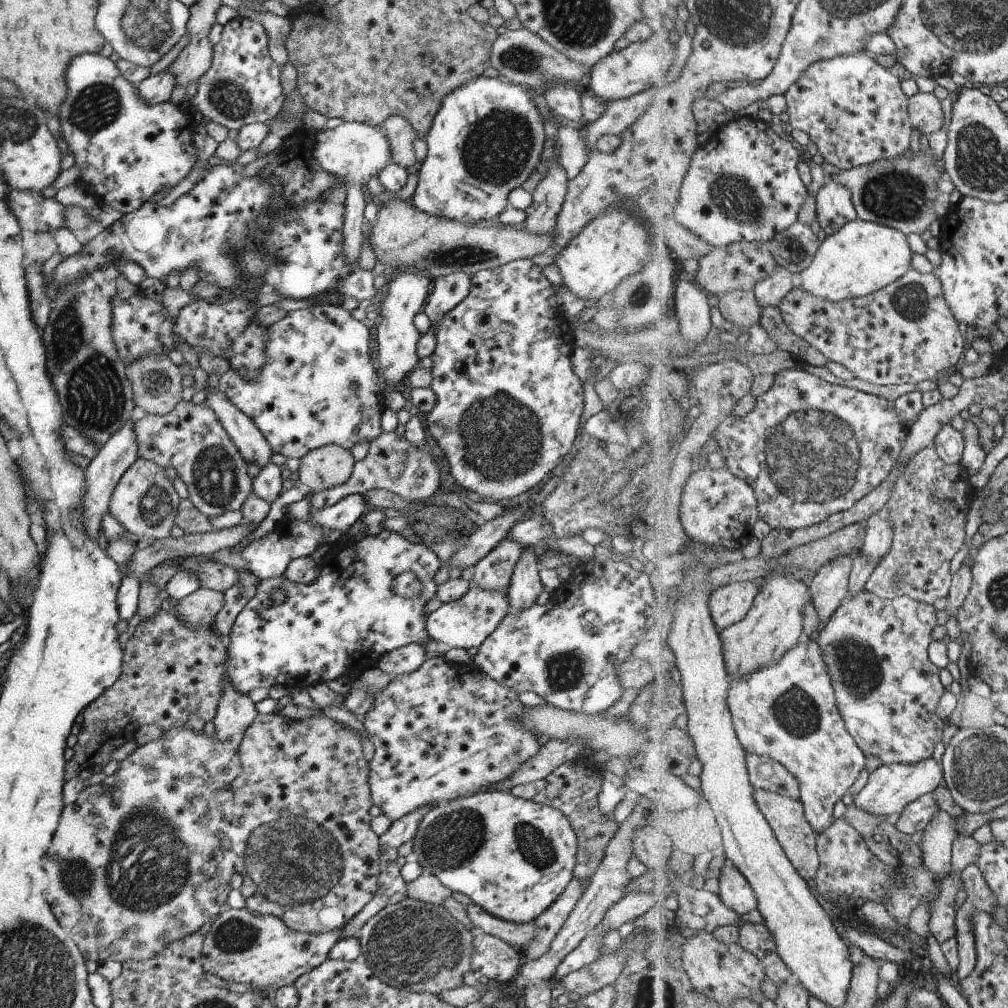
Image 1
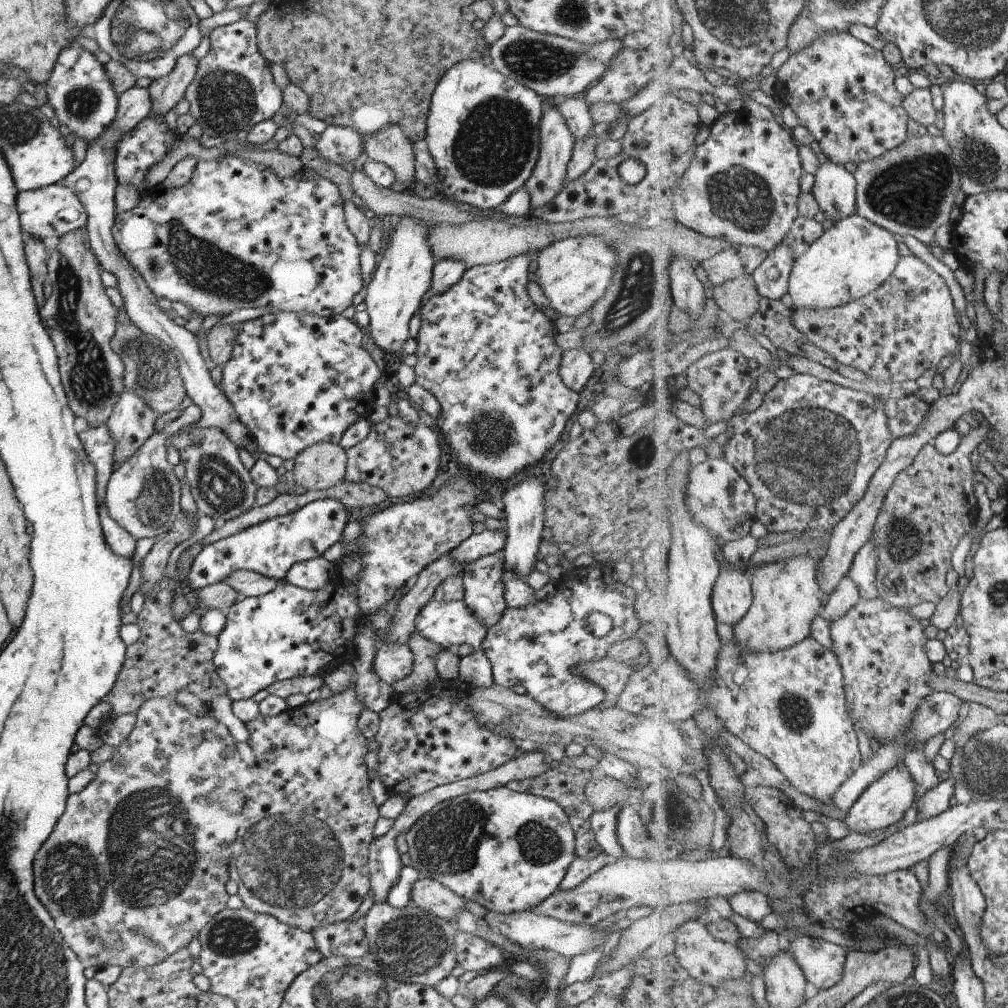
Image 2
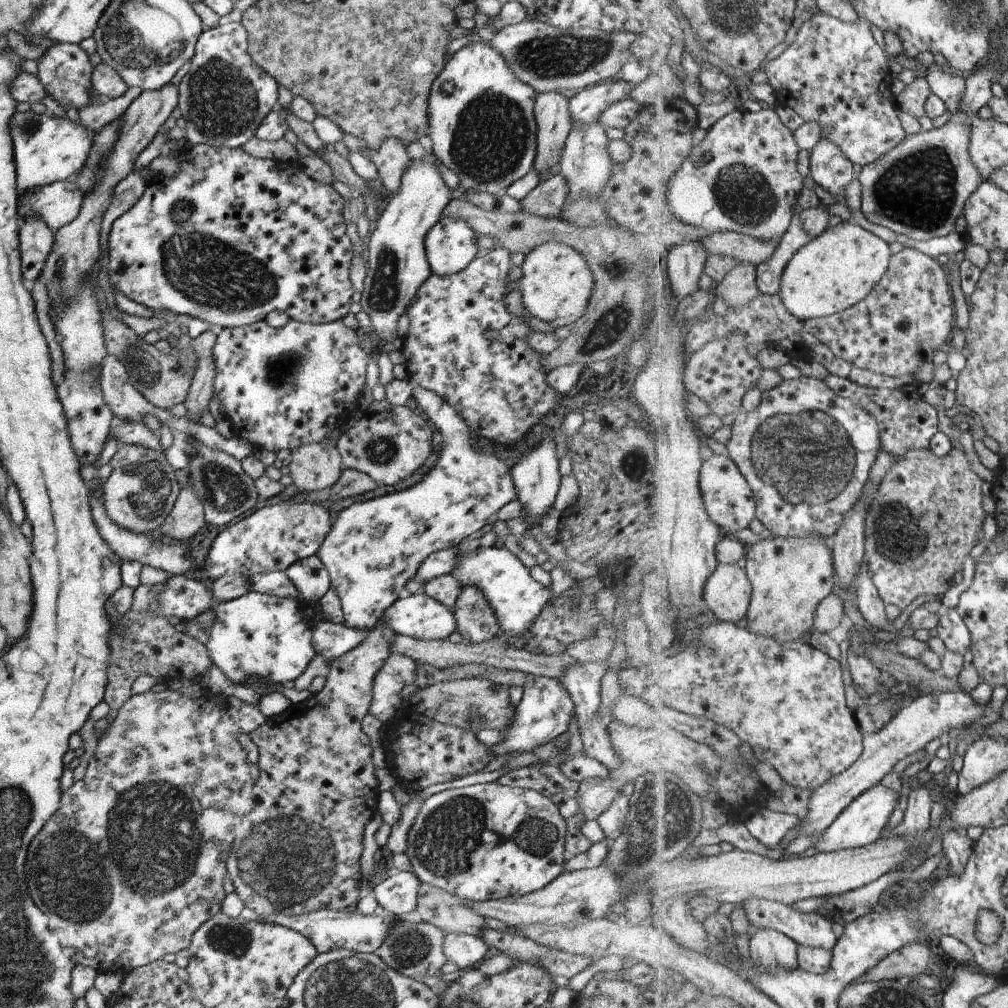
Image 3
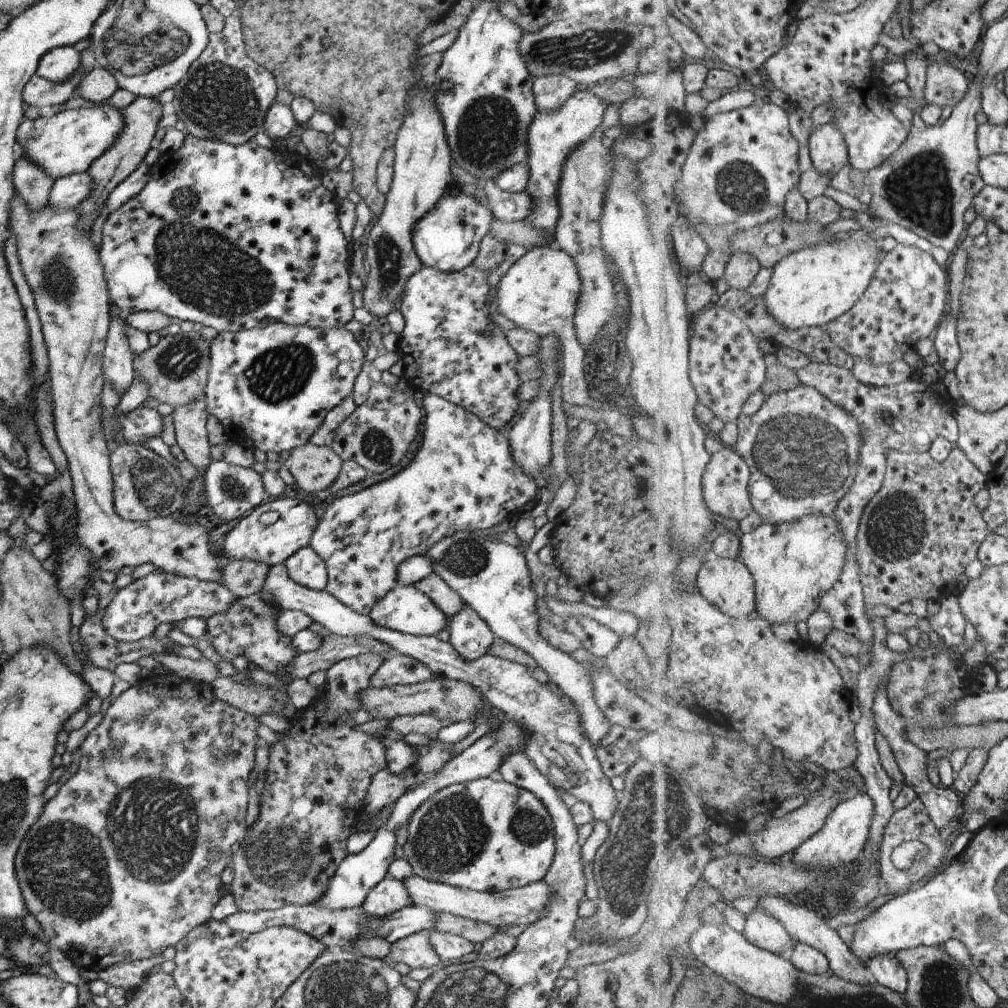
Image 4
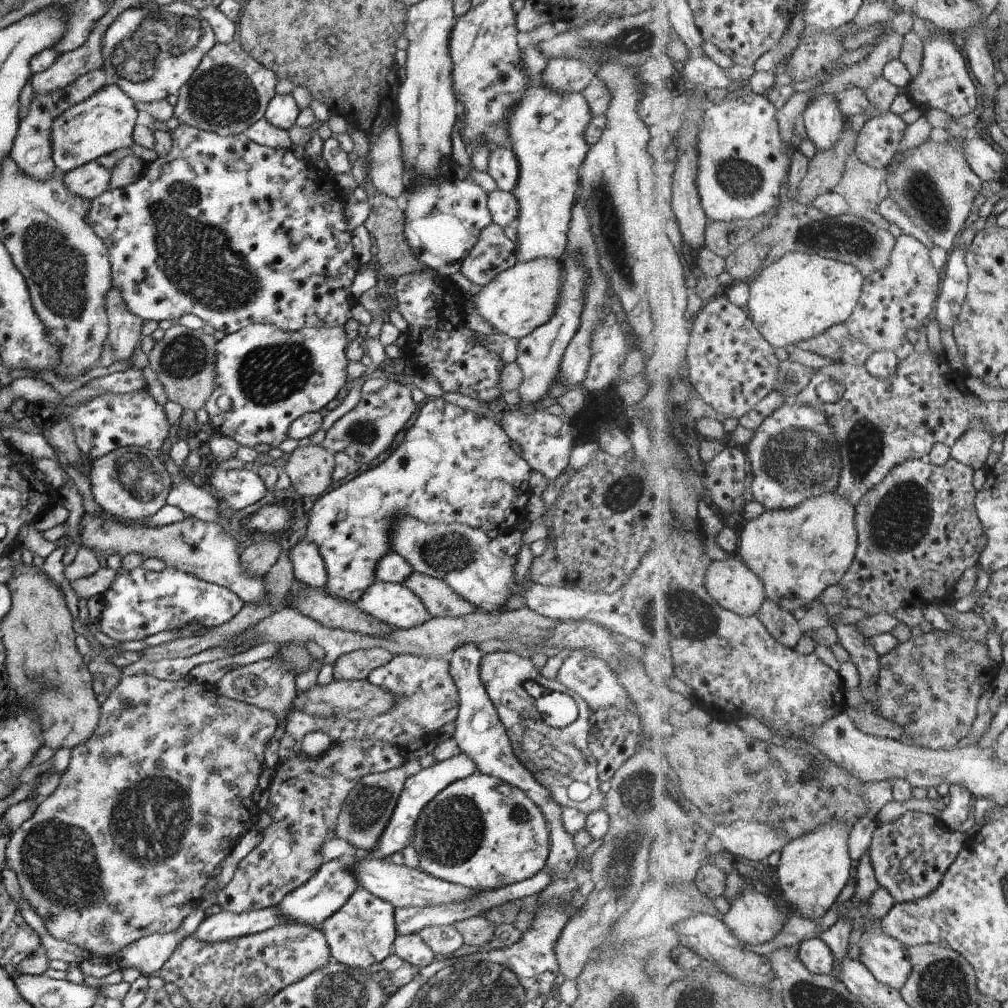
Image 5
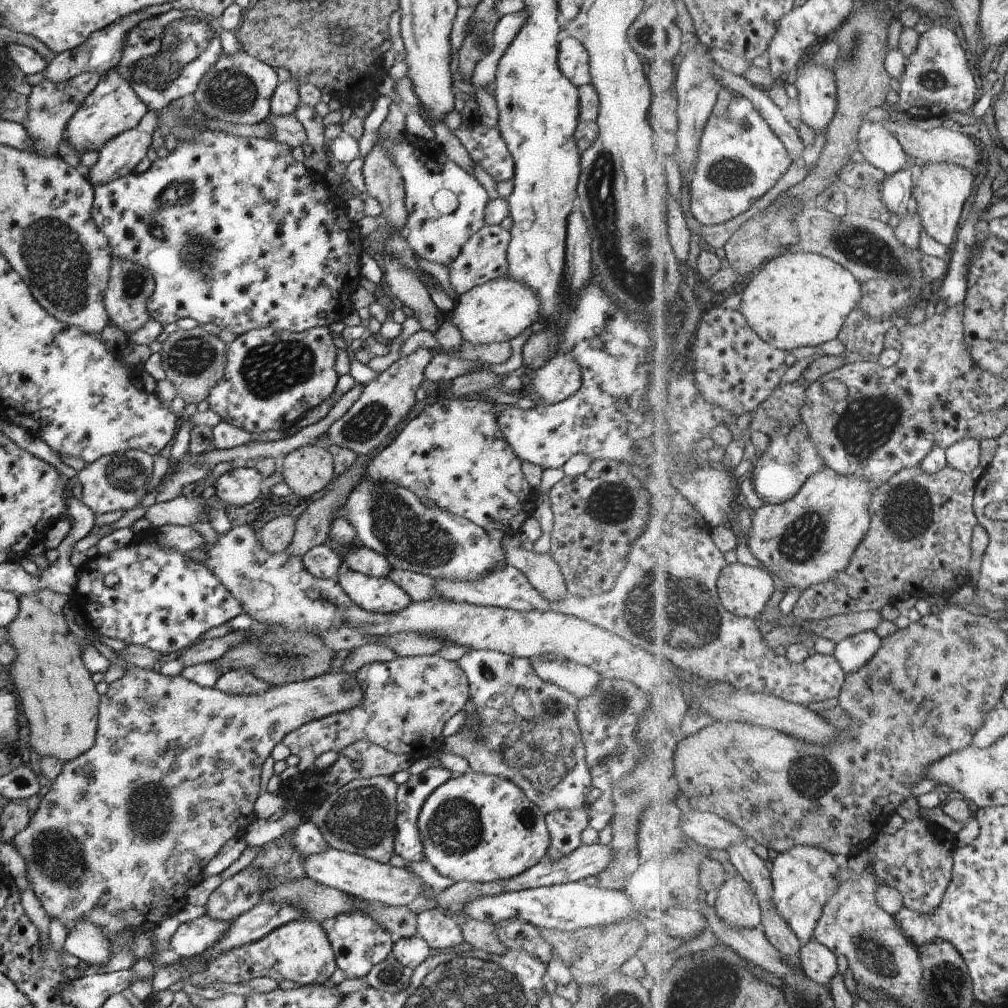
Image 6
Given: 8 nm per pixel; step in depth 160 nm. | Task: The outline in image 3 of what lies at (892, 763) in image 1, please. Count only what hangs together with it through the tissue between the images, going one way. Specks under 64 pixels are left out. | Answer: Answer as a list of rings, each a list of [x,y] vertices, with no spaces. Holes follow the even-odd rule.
[[[882,785],[874,786],[871,790],[863,793],[846,808],[837,820],[825,831],[823,836],[815,844],[817,852],[828,853],[833,851],[839,851],[843,848],[855,848],[864,847],[872,842],[875,842],[877,838],[883,836],[883,828],[887,826],[891,814],[895,812],[895,808],[899,806],[899,793],[891,788],[886,788]]]

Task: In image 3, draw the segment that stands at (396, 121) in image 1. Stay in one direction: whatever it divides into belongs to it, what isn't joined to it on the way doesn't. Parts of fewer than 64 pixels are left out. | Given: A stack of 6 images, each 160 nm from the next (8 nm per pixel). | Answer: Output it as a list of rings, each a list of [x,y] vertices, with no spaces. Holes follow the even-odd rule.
[[[344,134],[342,142],[351,153],[359,153],[373,162],[384,194],[392,195],[399,188],[401,175],[410,165],[401,140],[385,137],[376,149],[366,147],[366,142],[356,136]]]

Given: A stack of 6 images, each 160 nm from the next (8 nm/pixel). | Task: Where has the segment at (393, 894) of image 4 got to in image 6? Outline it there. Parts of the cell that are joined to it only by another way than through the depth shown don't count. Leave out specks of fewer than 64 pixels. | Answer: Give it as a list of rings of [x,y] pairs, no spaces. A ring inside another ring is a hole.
[[[359,910],[327,918],[320,926],[325,930],[336,968],[344,973],[347,980],[363,979],[375,964],[392,953],[393,943],[389,932],[375,924],[369,916],[363,916]]]

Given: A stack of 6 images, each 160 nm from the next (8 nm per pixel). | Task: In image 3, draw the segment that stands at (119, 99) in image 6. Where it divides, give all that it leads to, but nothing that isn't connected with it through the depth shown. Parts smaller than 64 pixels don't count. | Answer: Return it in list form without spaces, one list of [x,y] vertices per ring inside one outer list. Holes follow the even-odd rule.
[[[28,110],[24,113],[15,111],[8,120],[8,131],[9,136],[11,137],[12,142],[12,159],[14,162],[14,171],[15,171],[15,195],[17,196],[16,207],[18,207],[18,198],[27,190],[33,189],[35,187],[42,187],[43,185],[48,185],[53,181],[62,181],[66,179],[69,175],[75,174],[86,161],[89,149],[92,147],[92,136],[95,134],[90,130],[87,130],[85,127],[82,127],[79,123],[71,123],[67,118],[58,117],[57,119],[52,118],[48,113],[45,114],[35,114],[33,111]]]

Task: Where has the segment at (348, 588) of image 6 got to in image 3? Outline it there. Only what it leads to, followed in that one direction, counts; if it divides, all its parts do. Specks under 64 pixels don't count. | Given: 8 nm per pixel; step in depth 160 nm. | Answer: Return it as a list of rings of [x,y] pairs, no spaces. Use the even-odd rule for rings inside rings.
[[[423,590],[412,594],[403,594],[382,614],[377,623],[385,623],[397,635],[405,635],[424,641],[447,639],[456,630],[454,614],[444,604],[427,596]],[[318,622],[313,626],[312,645],[316,654],[325,660],[334,659],[355,648],[365,636],[365,632],[345,627],[343,623]]]

